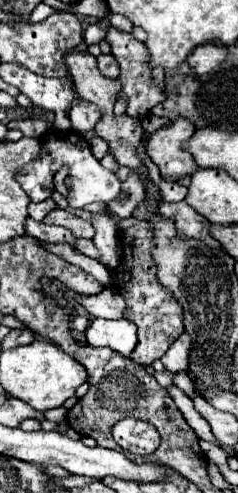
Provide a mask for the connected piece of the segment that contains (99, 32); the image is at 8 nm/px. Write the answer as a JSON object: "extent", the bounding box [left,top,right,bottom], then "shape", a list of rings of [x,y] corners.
{"extent":[83,22,107,44],"shape":[[[95,22],[95,24],[91,24],[91,26],[85,30],[83,38],[85,38],[87,44],[97,44],[97,42],[101,42],[101,40],[105,38],[105,34],[107,34],[107,26],[101,24],[101,22]]]}

